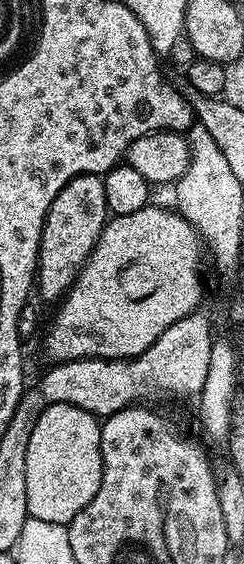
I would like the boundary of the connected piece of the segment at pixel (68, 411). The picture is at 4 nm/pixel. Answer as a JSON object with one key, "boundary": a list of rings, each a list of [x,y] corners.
{"boundary":[[[58,403],[47,405],[30,431],[30,443],[26,443],[26,507],[29,517],[43,519],[46,523],[58,523],[65,527],[98,495],[102,483],[101,422],[92,413],[82,411],[77,405]]]}

